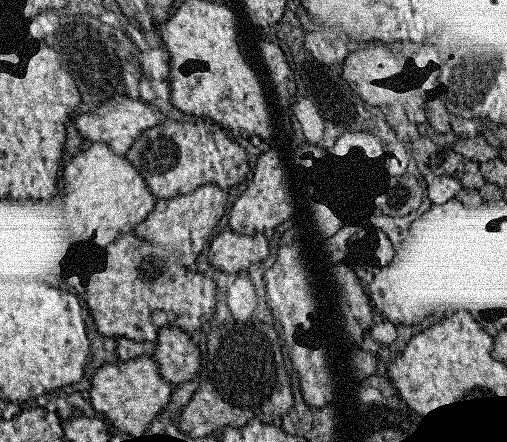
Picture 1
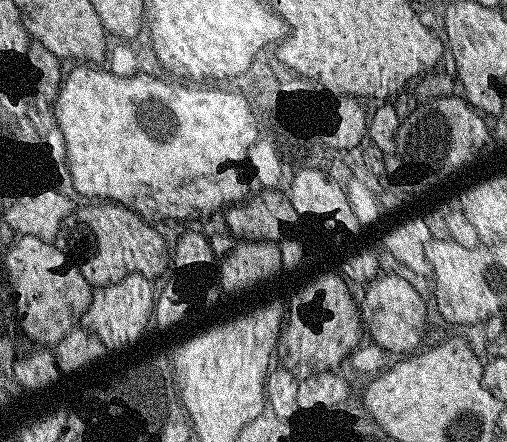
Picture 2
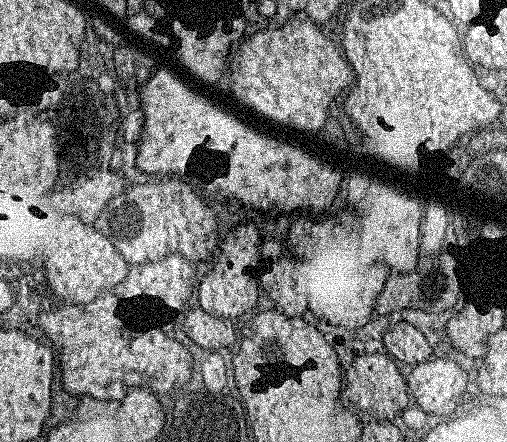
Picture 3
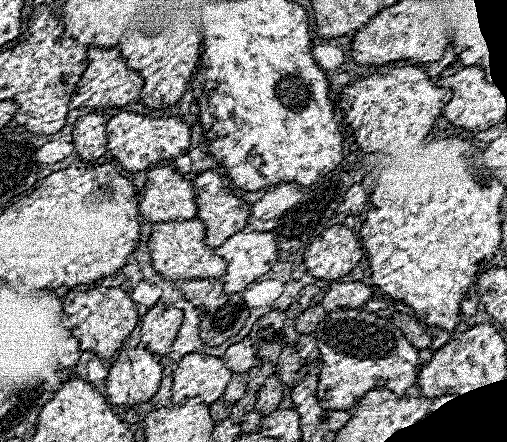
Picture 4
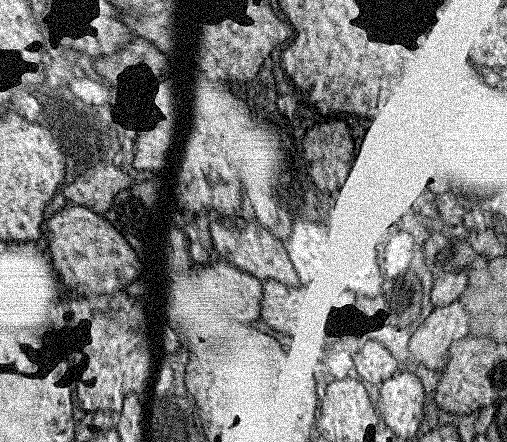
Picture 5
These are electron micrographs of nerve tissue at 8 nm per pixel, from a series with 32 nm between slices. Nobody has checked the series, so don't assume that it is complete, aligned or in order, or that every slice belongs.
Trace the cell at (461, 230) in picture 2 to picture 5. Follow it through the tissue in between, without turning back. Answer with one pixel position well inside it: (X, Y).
(505, 328)

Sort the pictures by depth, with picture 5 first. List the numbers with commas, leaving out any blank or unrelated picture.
5, 4, 2, 3, 1

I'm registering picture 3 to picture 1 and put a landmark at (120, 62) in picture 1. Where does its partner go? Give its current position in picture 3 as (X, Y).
(102, 131)

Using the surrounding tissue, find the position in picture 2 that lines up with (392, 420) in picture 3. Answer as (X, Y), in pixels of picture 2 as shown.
(335, 369)

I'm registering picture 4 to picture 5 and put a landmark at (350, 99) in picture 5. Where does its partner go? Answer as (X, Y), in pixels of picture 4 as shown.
(381, 248)

